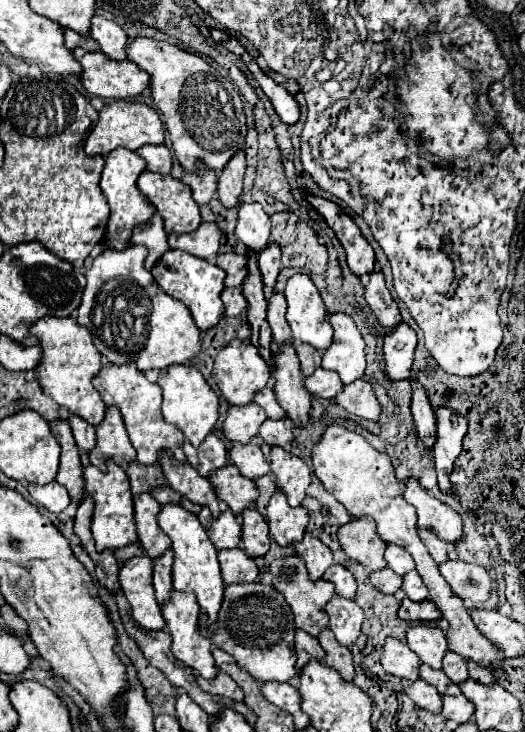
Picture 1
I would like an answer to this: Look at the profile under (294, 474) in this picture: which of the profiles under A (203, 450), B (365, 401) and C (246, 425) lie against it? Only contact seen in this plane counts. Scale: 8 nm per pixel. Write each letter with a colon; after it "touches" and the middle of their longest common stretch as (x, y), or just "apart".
A: apart
B: apart
C: apart

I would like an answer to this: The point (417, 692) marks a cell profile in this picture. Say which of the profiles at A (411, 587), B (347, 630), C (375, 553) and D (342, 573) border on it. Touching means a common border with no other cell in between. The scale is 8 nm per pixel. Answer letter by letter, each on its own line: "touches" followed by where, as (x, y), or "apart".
A: apart
B: apart
C: apart
D: apart

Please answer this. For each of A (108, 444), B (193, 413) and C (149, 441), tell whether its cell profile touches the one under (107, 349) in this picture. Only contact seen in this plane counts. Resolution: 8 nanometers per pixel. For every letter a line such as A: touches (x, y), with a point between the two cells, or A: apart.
A: apart
B: touches (174, 363)
C: touches (130, 361)

